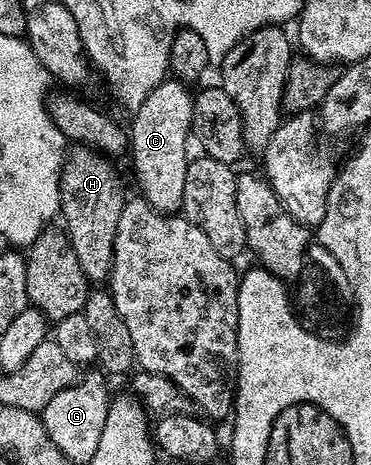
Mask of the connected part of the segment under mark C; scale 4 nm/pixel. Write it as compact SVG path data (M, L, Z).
M167 80L162 82L140 104L138 110L133 111L134 118L128 125L129 157L134 157L134 174L138 177L138 186L141 197L154 210L171 216L177 215L182 209L184 200L184 176L186 175L186 141L191 141L192 127L194 125L194 94L191 87L185 82Z

